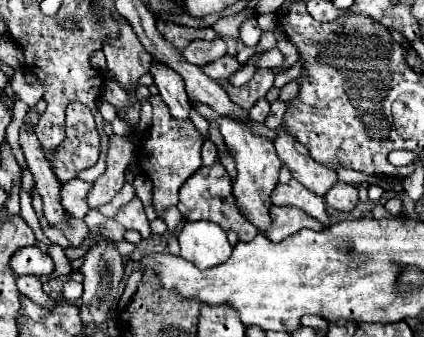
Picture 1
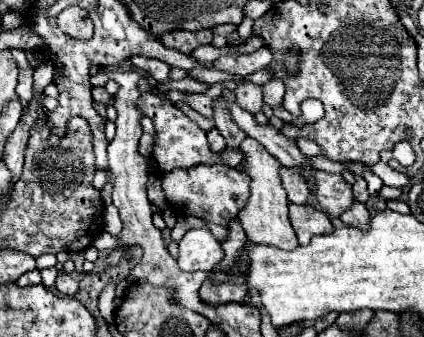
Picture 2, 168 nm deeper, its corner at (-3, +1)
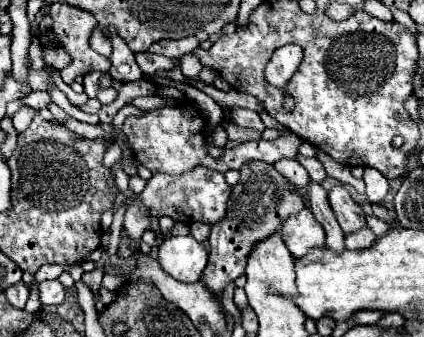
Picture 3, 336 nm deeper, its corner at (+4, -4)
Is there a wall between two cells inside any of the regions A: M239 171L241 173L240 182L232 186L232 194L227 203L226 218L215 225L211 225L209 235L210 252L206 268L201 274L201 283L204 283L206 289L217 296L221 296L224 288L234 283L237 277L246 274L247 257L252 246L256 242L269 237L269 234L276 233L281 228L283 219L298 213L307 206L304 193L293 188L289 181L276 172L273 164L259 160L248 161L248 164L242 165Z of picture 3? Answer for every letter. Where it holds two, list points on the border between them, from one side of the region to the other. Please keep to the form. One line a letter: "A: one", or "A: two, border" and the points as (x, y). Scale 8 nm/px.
A: one

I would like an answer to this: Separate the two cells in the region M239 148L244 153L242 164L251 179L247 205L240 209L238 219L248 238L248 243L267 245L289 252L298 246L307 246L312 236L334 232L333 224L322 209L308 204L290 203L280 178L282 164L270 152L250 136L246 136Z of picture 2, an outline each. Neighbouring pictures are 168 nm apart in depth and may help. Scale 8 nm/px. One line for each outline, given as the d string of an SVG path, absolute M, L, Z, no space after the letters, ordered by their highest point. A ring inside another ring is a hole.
M250 136L243 139L239 148L245 155L242 164L246 167L246 174L252 178L247 205L240 209L238 215L243 231L247 235L248 243L267 245L286 252L298 248L300 244L288 216L290 200L287 199L280 178L282 164L271 156L260 142Z
M289 203L288 216L300 246L307 246L312 236L334 232L326 212L308 204Z

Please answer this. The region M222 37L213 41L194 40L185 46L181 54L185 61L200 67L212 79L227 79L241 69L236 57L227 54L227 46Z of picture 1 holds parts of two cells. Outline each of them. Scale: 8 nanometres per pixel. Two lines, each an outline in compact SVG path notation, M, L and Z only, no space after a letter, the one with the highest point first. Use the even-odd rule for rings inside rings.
M216 37L213 41L194 40L185 46L181 54L185 61L201 68L227 55L227 46L224 41L222 37Z
M227 54L225 57L220 57L220 59L216 59L216 61L211 61L201 67L202 71L208 75L208 77L212 77L212 79L227 79L241 69L243 65L238 63L236 57L231 57L230 54Z

